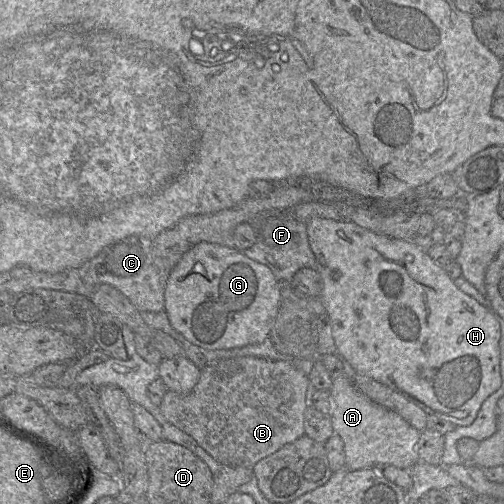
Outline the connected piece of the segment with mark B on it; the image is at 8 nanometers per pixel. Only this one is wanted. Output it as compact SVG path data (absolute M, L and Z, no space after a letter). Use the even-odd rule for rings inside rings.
M253 356L234 357L218 360L201 369L197 384L188 394L179 394L172 390L167 390L164 394L161 404L159 405L159 408L164 418L169 423L191 436L200 447L202 447L215 461L221 465L252 468L261 459L275 453L286 444L294 442L304 435L304 413L306 410L305 399L308 384L308 376L296 369L287 361L269 360Z

